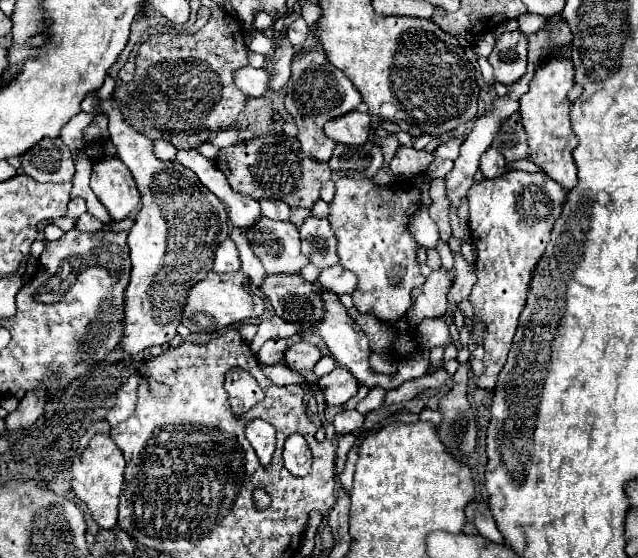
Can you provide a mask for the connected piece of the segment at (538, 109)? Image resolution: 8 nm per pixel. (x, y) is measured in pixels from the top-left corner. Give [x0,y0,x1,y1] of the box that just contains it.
[521,58,577,190]

